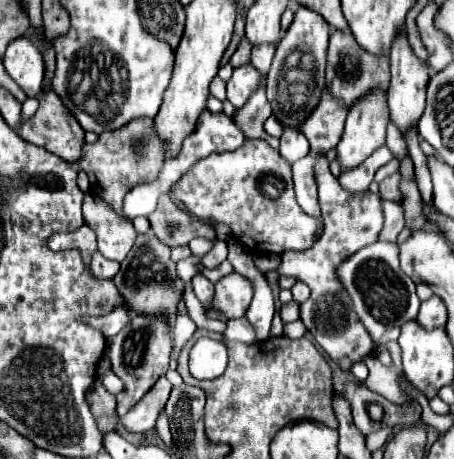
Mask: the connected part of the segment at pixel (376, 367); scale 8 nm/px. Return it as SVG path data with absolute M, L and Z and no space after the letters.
M396 341L386 343L386 347L388 347L388 351L390 351L390 355L392 355L392 367L384 367L384 365L376 359L376 355L368 355L366 359L362 359L362 361L366 363L366 367L370 369L370 375L368 375L368 379L366 379L366 385L368 385L374 393L378 393L378 395L386 397L388 401L400 405L400 403L410 401L410 397L408 397L408 395L400 389L400 385L398 385L398 377L402 375L400 347L398 347Z

